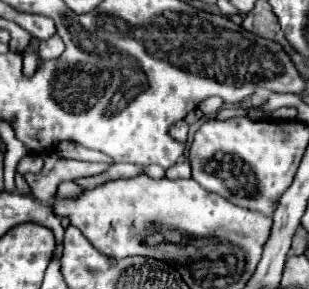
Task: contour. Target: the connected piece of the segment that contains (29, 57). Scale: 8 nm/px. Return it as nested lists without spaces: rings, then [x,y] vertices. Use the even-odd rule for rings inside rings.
[[[26,50],[22,56],[24,56],[24,74],[32,76],[32,72],[38,66],[38,54],[36,54],[36,50]]]

